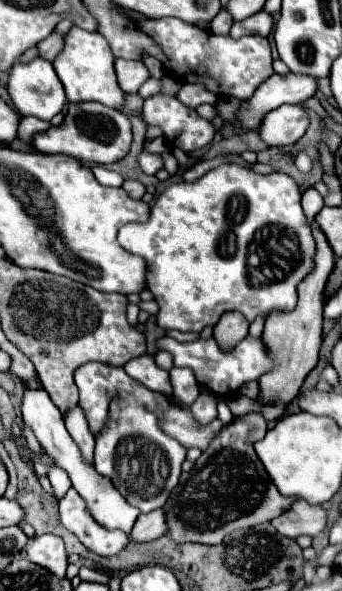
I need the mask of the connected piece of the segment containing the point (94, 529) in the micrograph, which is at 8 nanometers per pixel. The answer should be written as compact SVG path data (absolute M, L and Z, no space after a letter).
M74 488L66 492L66 500L62 500L60 504L60 518L62 524L72 534L76 534L86 548L90 548L100 556L116 556L130 542L130 538L124 532L106 530L104 526L100 526L90 516L86 504L82 502L82 496Z

